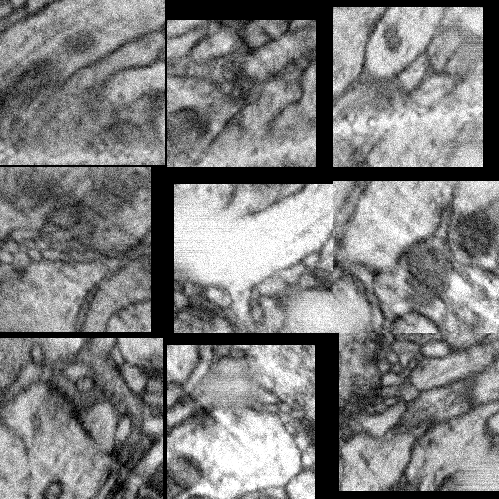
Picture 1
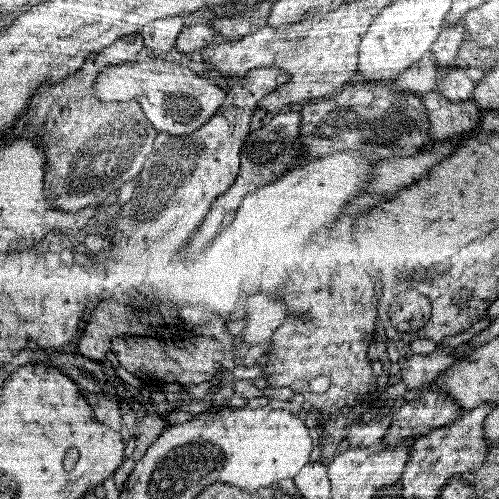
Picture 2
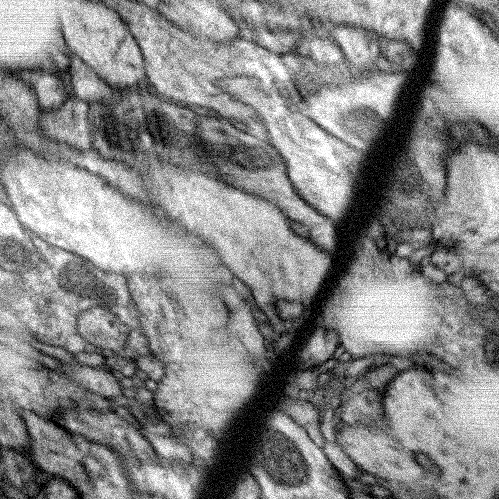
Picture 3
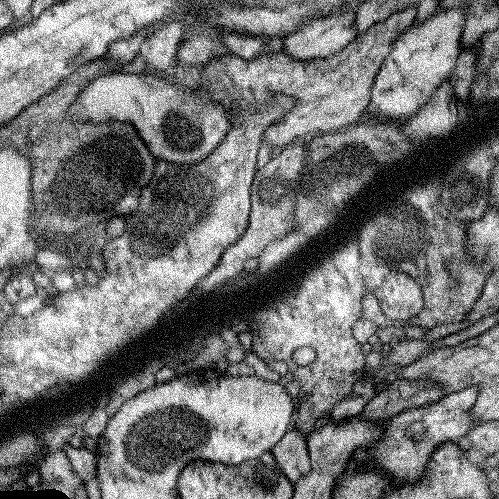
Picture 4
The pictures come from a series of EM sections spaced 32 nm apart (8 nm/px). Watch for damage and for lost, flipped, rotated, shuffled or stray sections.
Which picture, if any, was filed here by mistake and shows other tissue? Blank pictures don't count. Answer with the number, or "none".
none

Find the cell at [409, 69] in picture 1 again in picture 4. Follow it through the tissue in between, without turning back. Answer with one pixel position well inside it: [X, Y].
[442, 115]

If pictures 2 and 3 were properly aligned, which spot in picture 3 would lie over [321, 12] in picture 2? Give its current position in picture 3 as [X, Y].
[178, 17]

